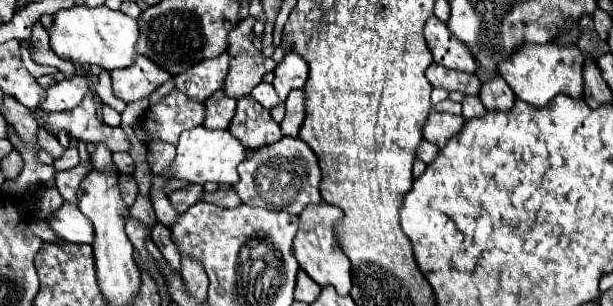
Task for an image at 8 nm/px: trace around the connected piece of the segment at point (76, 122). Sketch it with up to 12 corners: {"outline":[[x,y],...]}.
{"outline":[[93,94],[73,112],[39,110],[45,130],[65,130],[75,140],[127,150],[119,126],[97,120]]}

